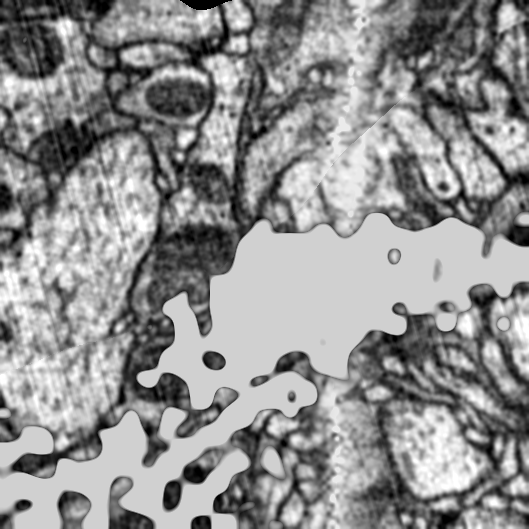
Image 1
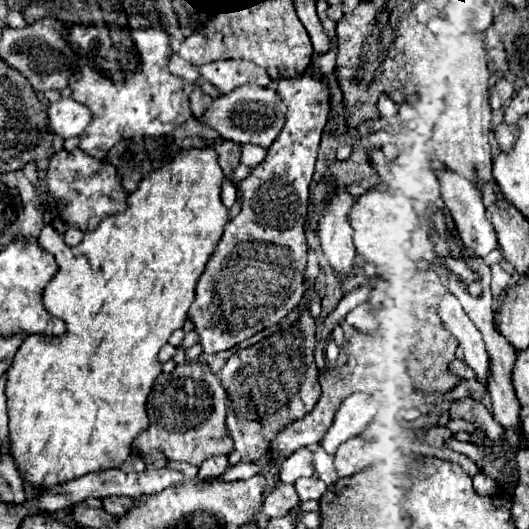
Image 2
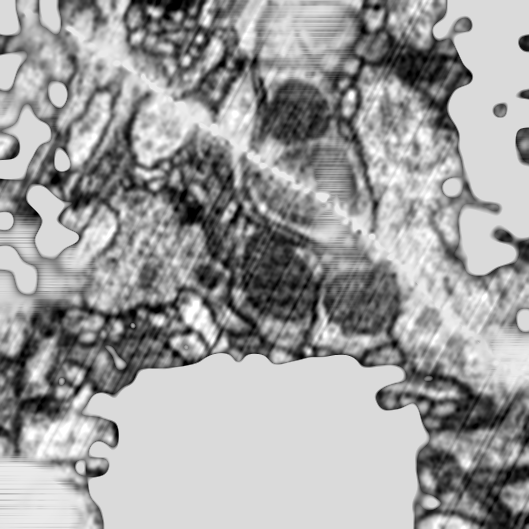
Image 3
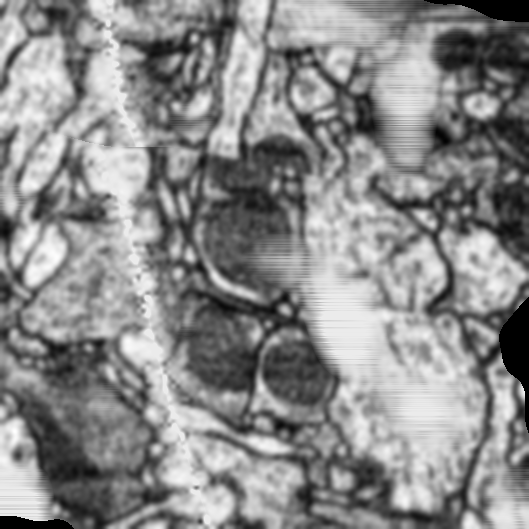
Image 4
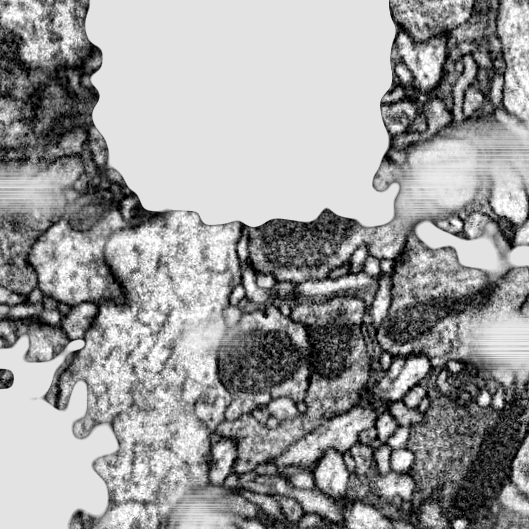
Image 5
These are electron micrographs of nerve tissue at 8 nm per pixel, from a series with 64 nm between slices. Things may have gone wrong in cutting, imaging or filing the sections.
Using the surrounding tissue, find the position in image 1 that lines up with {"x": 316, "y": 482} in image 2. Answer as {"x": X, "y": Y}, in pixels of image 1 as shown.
{"x": 308, "y": 434}

